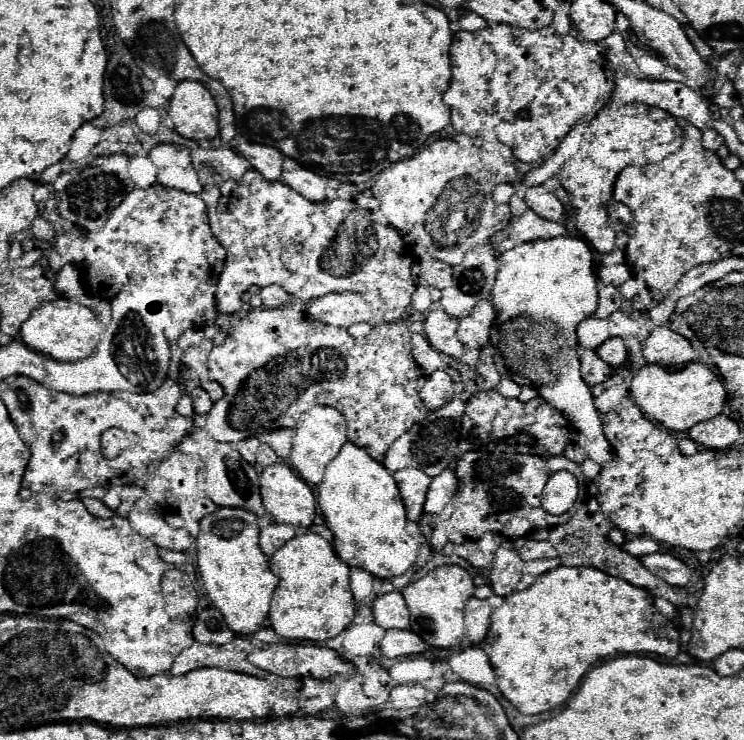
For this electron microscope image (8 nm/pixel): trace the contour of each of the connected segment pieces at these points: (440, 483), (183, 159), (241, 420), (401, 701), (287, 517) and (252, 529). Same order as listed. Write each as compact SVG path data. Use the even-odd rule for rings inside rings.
M445 469L443 473L439 473L439 477L431 479L431 485L423 503L423 513L437 515L451 501L453 493L455 493L455 475L453 471Z
M159 143L151 149L149 159L157 165L159 183L189 193L201 193L203 185L197 179L191 155L185 151L185 147L173 143Z
M295 301L277 309L251 309L237 321L225 343L213 347L207 357L209 379L221 383L223 397L215 401L207 413L205 431L221 443L241 441L245 437L259 437L283 427L295 429L301 415L313 405L329 405L345 417L349 443L365 449L375 461L383 461L389 445L427 413L427 407L419 397L419 389L427 375L411 357L409 335L409 329L401 323L379 323L371 327L367 337L353 339L345 329L313 319L301 311Z
M395 685L389 691L389 701L395 709L409 709L423 703L423 693L421 685Z
M275 463L263 469L261 473L261 495L267 511L279 521L287 525L301 525L304 530L314 523L316 518L317 501L309 483L299 477L289 465Z
M221 507L215 513L201 519L201 535L195 541L199 555L197 555L197 567L205 585L205 591L209 599L215 603L215 607L225 617L229 629L237 635L253 635L261 629L269 615L271 597L279 583L279 579L269 569L269 557L259 549L257 543L257 517L253 513L247 513L243 509L231 509Z

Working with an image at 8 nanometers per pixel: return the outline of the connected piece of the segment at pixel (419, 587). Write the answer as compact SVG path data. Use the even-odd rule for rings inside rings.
M437 567L411 583L405 591L405 605L409 609L409 631L419 635L427 645L437 649L453 649L465 641L465 605L473 597L473 581L461 567Z

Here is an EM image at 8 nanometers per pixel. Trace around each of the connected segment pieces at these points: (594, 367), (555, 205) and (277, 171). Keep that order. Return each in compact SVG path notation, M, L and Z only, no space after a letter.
M583 349L581 353L581 373L589 385L597 385L607 379L609 367L599 359L595 349Z
M545 185L529 187L529 189L525 191L523 199L527 201L529 209L535 211L539 217L547 217L549 221L561 221L563 207L561 207L561 203L547 191Z
M243 143L239 151L241 151L241 157L249 163L249 167L261 173L265 181L281 179L283 155L275 147L261 145L261 143Z

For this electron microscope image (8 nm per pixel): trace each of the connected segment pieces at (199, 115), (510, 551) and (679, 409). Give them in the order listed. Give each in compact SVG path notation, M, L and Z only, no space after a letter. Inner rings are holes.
M183 79L177 83L175 95L169 101L169 117L173 121L175 131L185 139L213 139L217 133L217 121L215 121L215 105L213 97L209 95L207 87L199 81Z
M505 541L497 549L495 565L491 569L491 589L499 597L507 597L517 591L519 581L523 579L525 561L519 557L512 541Z
M689 363L681 371L667 371L661 365L641 367L631 381L631 397L643 413L653 417L657 423L673 433L685 433L695 423L717 417L723 409L725 389L723 383L701 363Z

